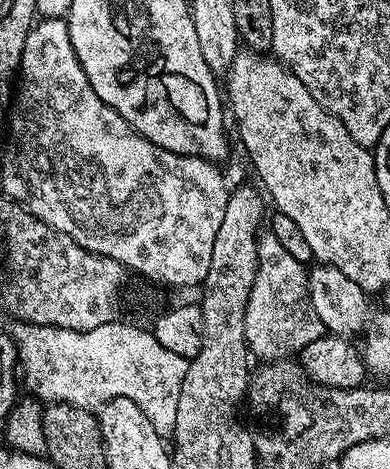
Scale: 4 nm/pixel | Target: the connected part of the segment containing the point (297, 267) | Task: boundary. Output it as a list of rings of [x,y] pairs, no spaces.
[[[270,233],[261,234],[256,244],[256,276],[246,305],[244,332],[246,333],[249,352],[255,358],[257,355],[257,360],[260,361],[286,359],[295,356],[306,345],[310,345],[310,341],[318,341],[326,334],[322,321],[318,317],[318,313],[314,311],[314,305],[310,301],[308,271],[305,264],[294,261],[294,257],[290,257],[290,253],[286,253],[286,249],[282,249],[282,245],[278,245],[278,237],[274,237]]]

